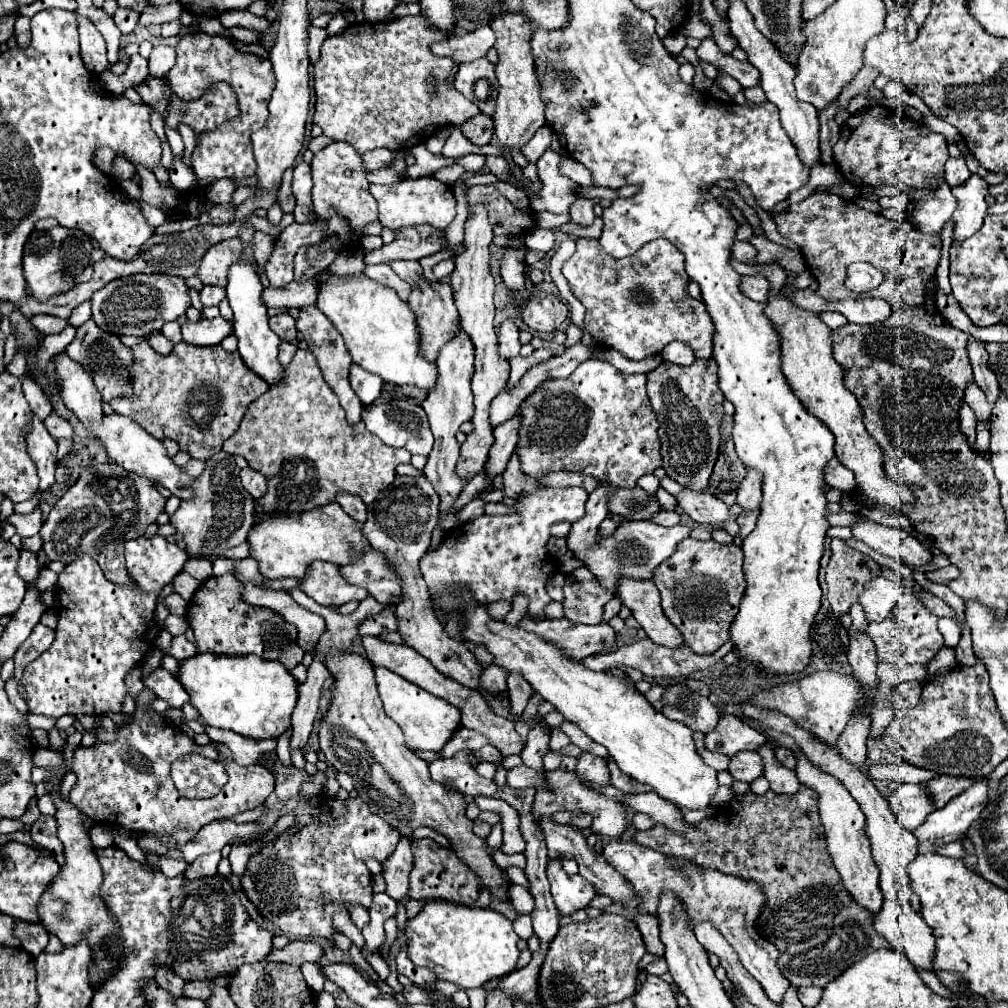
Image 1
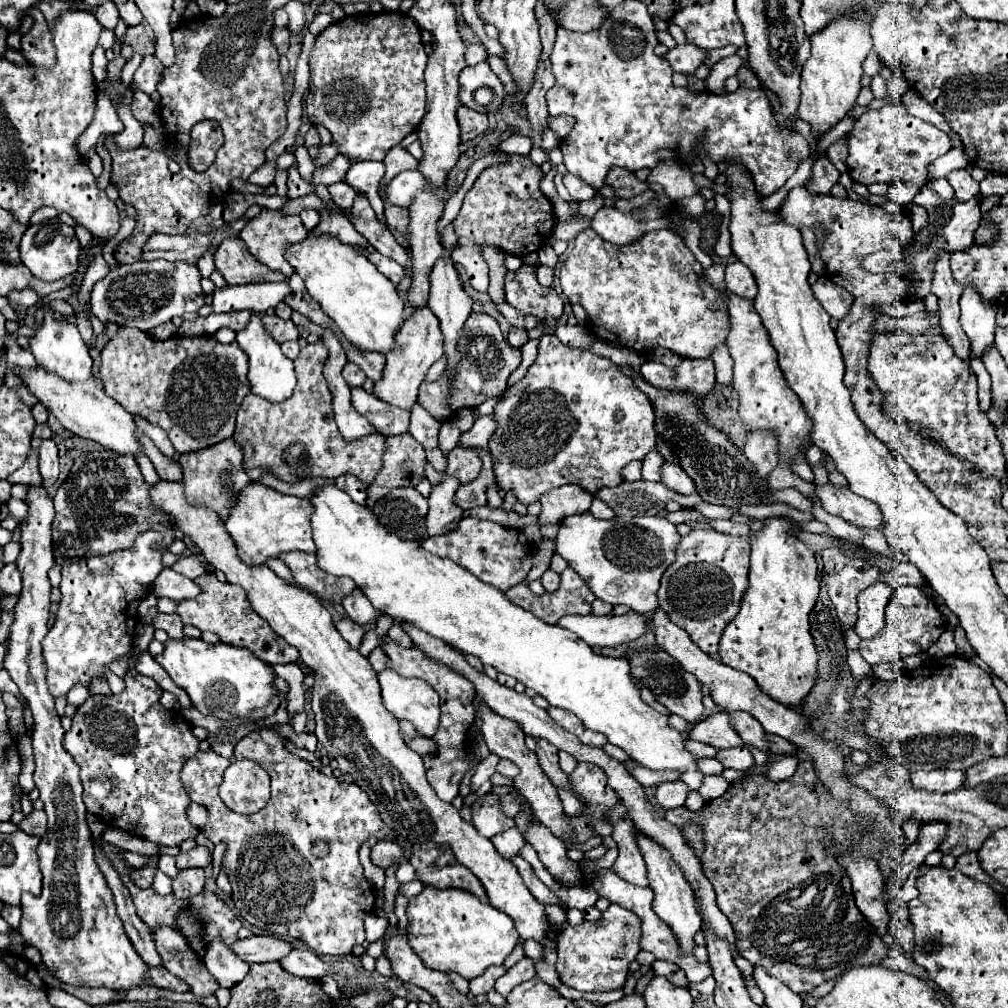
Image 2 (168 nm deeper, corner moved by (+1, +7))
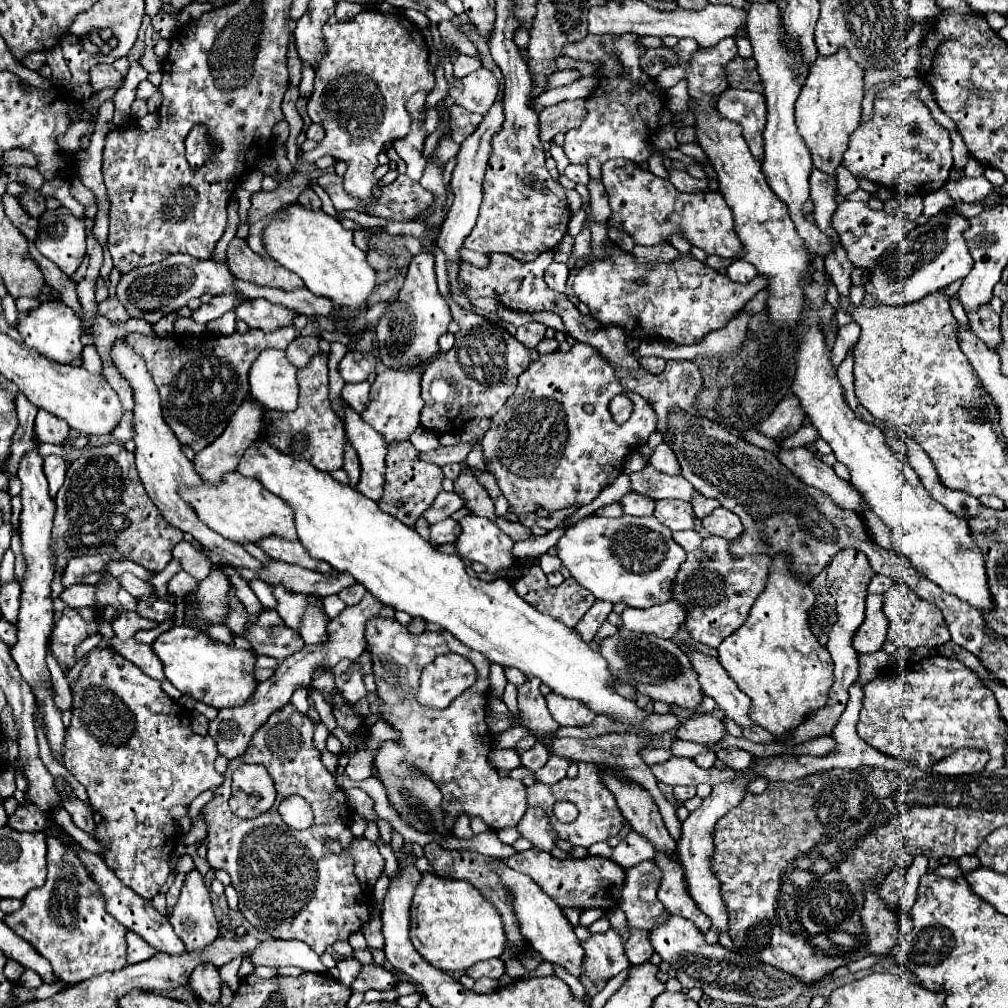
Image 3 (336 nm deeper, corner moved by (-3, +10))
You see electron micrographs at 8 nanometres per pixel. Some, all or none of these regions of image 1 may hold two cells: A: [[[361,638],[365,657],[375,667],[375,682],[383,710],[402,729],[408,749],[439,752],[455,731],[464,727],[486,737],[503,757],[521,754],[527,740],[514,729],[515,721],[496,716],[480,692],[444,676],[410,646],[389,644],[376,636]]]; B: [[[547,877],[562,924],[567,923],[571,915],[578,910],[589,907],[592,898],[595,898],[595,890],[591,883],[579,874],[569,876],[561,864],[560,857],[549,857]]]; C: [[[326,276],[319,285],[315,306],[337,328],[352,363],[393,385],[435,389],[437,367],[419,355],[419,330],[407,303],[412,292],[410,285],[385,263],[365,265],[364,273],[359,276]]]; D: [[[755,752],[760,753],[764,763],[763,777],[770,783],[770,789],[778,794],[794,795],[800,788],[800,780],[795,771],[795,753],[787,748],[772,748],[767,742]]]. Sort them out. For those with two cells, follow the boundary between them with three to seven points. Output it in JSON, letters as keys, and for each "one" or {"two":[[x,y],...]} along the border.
{"A":{"two":[[375,667],[382,666],[391,669],[415,685],[451,703],[459,711],[461,726]]},"B":"one","C":{"two":[[363,274],[375,281],[384,283],[401,299],[406,301]]},"D":{"two":[[773,749],[773,753],[779,761],[787,767],[794,769]]}}

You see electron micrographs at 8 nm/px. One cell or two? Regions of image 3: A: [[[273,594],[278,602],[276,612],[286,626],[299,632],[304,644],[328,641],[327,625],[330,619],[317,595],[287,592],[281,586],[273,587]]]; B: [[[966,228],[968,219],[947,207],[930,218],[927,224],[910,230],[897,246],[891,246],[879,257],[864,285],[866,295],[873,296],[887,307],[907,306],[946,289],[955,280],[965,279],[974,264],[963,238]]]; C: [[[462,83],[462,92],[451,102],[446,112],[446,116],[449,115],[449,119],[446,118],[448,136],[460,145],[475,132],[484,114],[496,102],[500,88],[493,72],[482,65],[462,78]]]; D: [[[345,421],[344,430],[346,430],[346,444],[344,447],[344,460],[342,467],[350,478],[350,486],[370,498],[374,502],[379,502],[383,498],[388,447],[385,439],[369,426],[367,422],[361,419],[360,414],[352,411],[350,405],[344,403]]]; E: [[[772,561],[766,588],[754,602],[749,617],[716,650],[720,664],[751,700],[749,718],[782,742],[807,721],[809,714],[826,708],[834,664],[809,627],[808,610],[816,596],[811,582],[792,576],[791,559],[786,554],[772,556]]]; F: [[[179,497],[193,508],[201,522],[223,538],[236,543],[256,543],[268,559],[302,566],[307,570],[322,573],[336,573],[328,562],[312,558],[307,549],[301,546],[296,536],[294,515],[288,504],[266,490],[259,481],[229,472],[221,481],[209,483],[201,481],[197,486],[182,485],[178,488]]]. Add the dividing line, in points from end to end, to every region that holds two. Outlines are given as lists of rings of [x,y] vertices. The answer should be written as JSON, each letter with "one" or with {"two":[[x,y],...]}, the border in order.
{"A":{"two":[[319,598],[316,601],[312,601],[304,610],[297,628],[298,630]]},"B":"one","C":{"two":[[452,102],[469,111],[483,115]]},"D":{"two":[[346,439],[355,450],[359,460],[360,473],[356,487]]},"E":"one","F":{"two":[[297,541],[287,540],[272,534],[267,535],[256,543]]}}

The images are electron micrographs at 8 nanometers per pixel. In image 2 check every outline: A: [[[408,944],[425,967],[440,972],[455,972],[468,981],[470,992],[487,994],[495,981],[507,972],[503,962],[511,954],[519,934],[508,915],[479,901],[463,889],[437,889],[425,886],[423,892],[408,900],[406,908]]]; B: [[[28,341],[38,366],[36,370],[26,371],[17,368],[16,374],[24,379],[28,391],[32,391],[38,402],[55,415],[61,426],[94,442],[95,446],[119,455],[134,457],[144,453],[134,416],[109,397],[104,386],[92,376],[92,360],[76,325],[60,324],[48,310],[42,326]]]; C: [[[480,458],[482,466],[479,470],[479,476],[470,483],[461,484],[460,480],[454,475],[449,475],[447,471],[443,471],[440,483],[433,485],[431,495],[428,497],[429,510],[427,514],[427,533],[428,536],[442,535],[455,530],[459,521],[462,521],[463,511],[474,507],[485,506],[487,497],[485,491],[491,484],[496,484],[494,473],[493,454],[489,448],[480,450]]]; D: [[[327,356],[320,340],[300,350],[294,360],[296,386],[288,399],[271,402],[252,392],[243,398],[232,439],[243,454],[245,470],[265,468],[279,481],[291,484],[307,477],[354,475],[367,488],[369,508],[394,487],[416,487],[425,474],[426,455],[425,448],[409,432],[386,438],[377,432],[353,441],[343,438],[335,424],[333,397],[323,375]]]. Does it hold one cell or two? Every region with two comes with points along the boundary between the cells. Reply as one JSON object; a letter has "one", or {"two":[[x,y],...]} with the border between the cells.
{"A":{"two":[[502,965],[491,965],[468,981]]},"B":{"two":[[38,366],[68,382],[82,382],[91,375]]},"C":{"two":[[461,485],[454,492],[453,500],[463,510]]},"D":{"two":[[386,438],[384,440],[385,450],[382,468],[368,488]]}}

